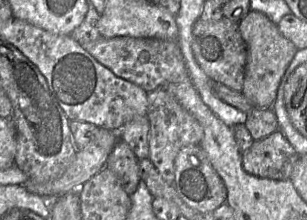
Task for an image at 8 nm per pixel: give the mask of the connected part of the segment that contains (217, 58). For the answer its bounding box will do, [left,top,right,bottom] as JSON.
[192,17,247,92]

